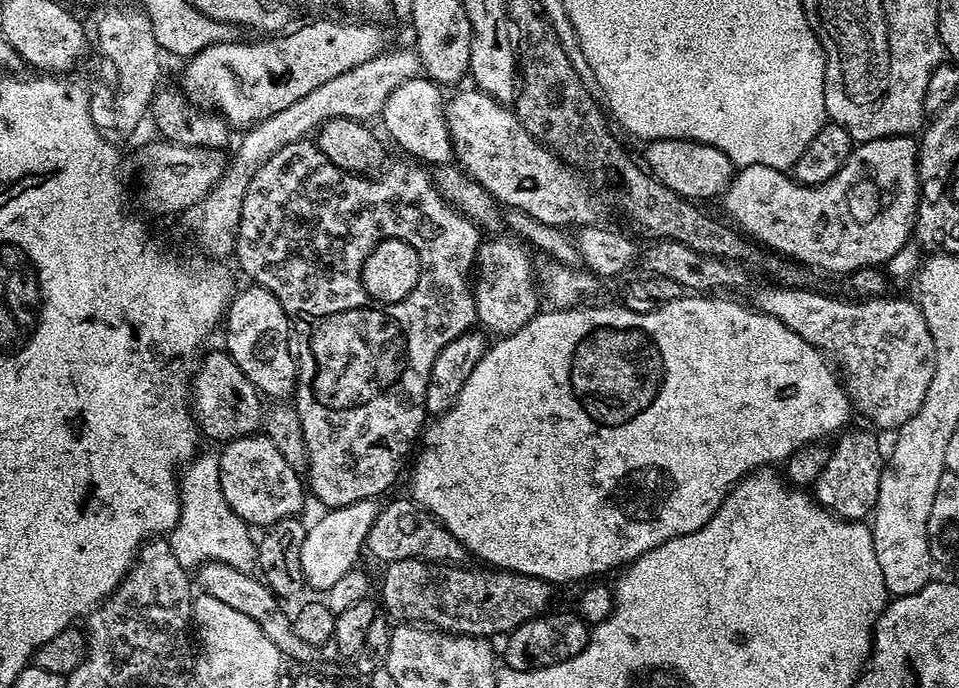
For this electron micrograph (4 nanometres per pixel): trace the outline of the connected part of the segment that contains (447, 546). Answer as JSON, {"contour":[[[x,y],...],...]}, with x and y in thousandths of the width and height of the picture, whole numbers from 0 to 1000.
{"contour":[[[429,725],[409,727],[397,737],[390,765],[386,765],[382,786],[383,801],[389,802],[394,813],[400,814],[401,821],[416,814],[448,814],[464,820],[483,821],[484,813],[489,813],[489,802],[484,798],[482,788],[465,770],[465,765],[453,754],[444,740]]]}

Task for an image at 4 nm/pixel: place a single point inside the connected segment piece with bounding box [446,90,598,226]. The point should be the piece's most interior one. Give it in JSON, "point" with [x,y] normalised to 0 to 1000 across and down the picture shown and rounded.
{"point":[515,215]}

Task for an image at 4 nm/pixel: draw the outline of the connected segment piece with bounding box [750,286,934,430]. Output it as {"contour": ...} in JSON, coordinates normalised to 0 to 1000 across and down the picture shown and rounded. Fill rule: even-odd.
{"contour":[[[801,417],[805,419],[792,419],[785,427],[783,446],[828,480],[828,485],[858,512],[869,531],[874,532],[884,580],[903,609],[914,616],[914,624],[936,625],[945,612],[953,608],[953,602],[957,602],[957,590],[961,590],[961,578],[966,578],[970,549],[974,549],[974,491],[970,491],[970,474],[966,474],[966,462],[959,455],[958,440],[951,438],[950,442],[947,436],[927,433],[901,433],[893,439],[897,442],[887,442],[884,436],[871,436],[868,430],[847,424],[846,417]]]}

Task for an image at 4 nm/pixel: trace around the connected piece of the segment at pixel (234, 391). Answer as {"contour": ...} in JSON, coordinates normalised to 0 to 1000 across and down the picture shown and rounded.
{"contour":[[[214,510],[213,525],[211,517],[208,528],[203,531],[202,545],[198,552],[198,581],[202,589],[202,609],[208,626],[212,632],[214,628],[221,640],[237,642],[272,626],[273,576],[257,549],[257,544],[252,544],[252,538],[243,526],[237,510],[228,510]]]}

